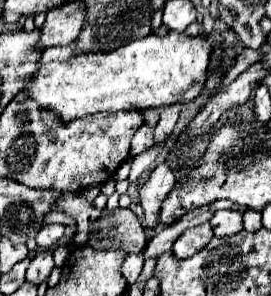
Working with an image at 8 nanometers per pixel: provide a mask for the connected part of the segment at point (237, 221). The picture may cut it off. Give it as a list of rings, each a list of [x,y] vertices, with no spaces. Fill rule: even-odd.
[[[218,210],[210,218],[214,236],[232,236],[242,230],[242,212],[236,210]]]

